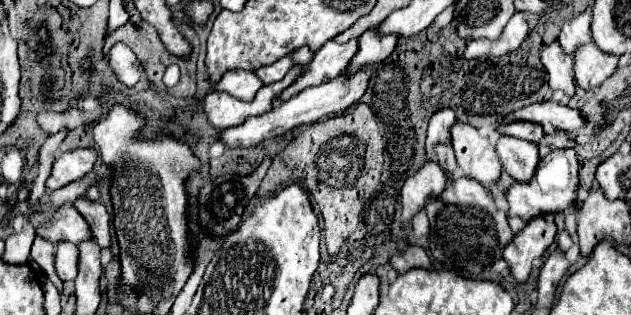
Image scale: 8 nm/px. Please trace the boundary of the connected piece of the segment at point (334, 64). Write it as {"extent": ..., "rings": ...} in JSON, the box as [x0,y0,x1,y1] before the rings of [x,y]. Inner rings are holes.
{"extent":[276,39,358,103],"rings":[[[352,39],[344,45],[328,41],[304,67],[304,73],[276,97],[276,103],[288,101],[296,93],[300,93],[300,89],[308,89],[336,79],[340,73],[344,73],[344,67],[348,65],[348,61],[354,57],[356,51],[358,51],[358,39]]]}

